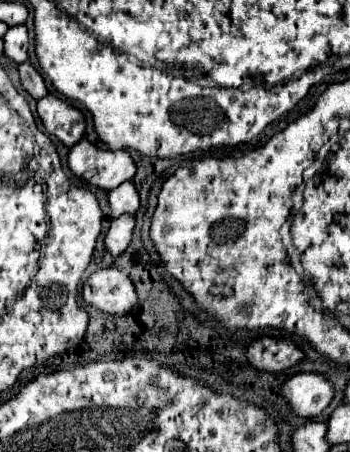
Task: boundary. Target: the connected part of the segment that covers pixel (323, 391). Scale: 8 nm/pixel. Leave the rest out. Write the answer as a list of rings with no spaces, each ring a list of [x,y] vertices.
[[[297,373],[283,385],[283,397],[295,413],[319,415],[333,399],[333,383],[321,373]]]

